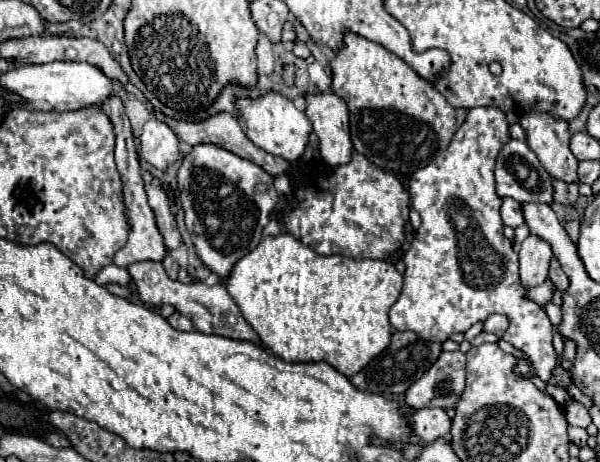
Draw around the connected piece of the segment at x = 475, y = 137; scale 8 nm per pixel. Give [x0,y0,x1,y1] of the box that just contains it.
[389,106,557,382]

